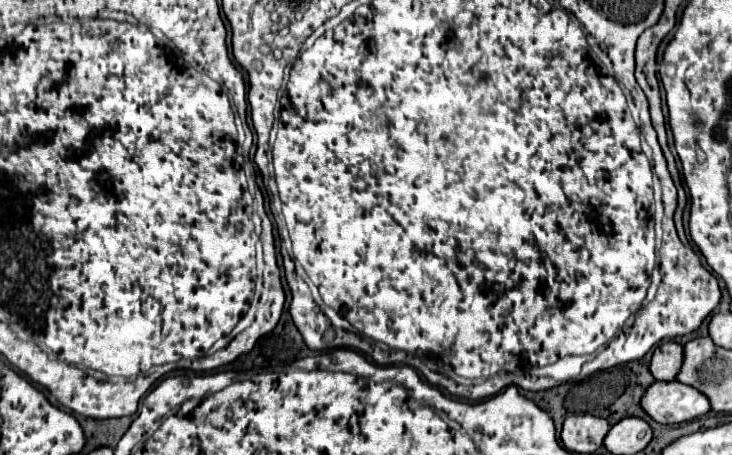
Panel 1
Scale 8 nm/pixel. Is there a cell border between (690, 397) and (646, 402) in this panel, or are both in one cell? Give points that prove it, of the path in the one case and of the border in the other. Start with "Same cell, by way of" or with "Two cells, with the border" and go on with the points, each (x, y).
Same cell, by way of (686, 401)

